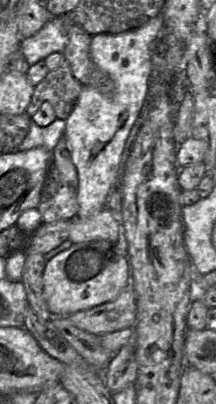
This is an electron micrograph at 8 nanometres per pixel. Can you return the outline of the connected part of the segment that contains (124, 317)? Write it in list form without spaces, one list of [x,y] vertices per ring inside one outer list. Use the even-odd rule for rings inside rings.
[[[130,282],[115,299],[61,318],[66,318],[86,332],[104,335],[129,327],[134,328],[136,312],[136,296]]]

